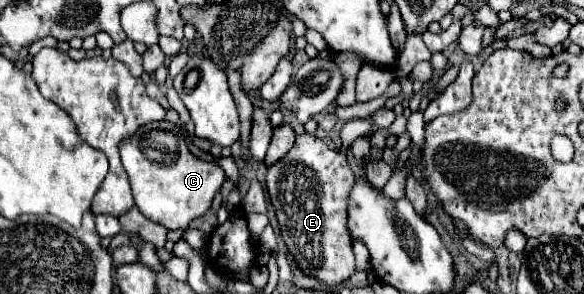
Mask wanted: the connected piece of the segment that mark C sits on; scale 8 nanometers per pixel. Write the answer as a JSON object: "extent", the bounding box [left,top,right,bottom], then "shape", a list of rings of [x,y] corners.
{"extent":[119,122,225,230],"shape":[[[169,122],[139,126],[133,136],[121,140],[119,154],[141,214],[171,230],[185,230],[193,218],[203,216],[225,180],[225,172],[217,164],[197,158]]]}

